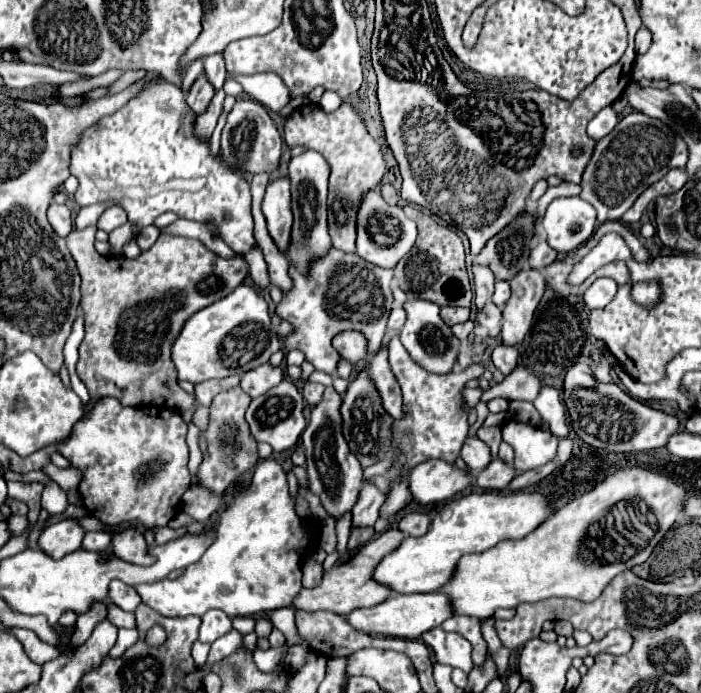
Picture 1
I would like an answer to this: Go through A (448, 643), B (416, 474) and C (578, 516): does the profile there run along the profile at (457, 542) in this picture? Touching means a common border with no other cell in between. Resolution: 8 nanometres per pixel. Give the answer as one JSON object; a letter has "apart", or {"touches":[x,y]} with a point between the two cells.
{"A":"apart","B":{"touches":[450,499]},"C":{"touches":[491,548]}}

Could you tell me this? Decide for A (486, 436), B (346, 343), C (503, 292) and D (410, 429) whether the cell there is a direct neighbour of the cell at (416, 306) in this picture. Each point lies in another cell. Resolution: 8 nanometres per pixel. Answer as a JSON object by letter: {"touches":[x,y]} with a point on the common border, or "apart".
{"A":"apart","B":"apart","C":"apart","D":{"touches":[417,362]}}

